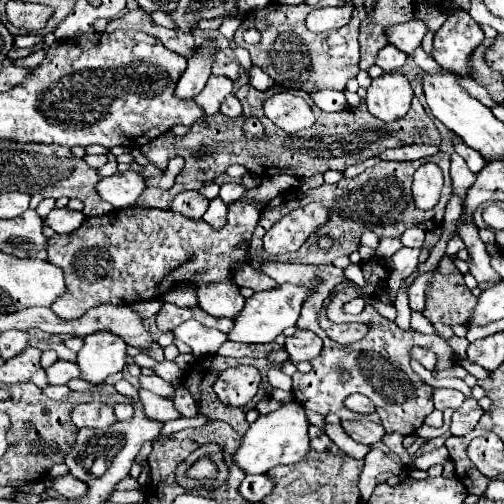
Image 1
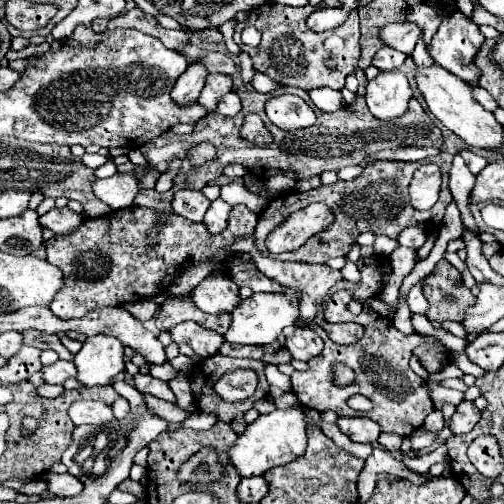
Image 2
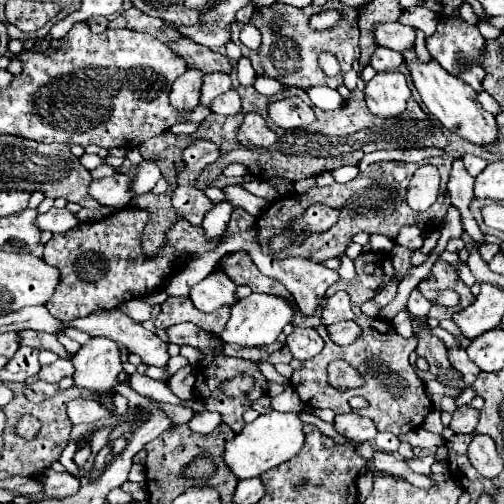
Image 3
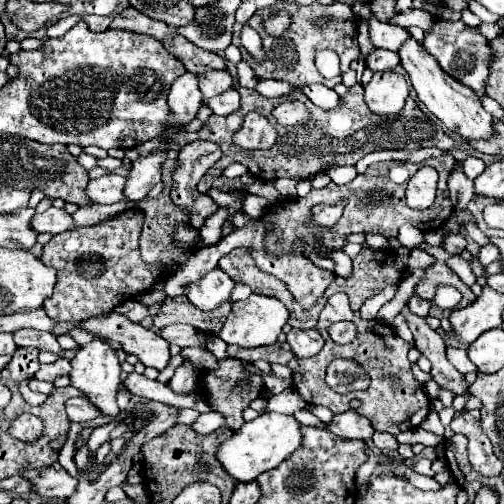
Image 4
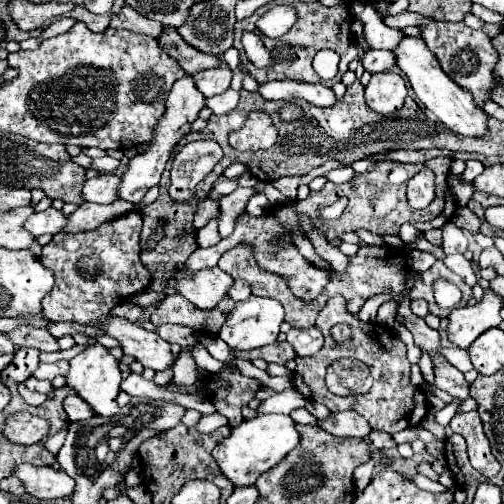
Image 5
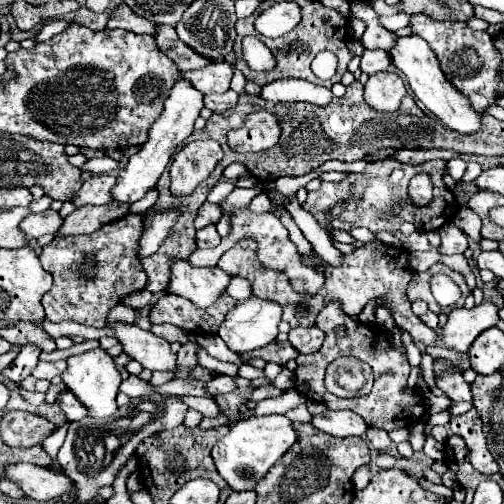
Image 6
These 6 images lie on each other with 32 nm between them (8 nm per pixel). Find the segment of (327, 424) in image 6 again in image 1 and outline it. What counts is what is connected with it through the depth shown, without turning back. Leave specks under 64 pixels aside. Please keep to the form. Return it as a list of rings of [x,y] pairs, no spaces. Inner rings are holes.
[[[350,420],[350,422],[342,422],[342,426],[344,426],[344,430],[356,440],[356,442],[360,442],[360,444],[366,444],[366,446],[376,446],[376,444],[380,444],[382,442],[382,438],[384,438],[384,428],[380,426],[380,424],[374,424],[374,422],[354,422],[354,420]]]

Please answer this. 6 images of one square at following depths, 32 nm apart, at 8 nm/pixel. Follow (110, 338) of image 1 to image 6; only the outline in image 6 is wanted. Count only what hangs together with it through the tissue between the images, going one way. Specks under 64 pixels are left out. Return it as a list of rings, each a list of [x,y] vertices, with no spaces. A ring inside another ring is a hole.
[[[94,348],[88,350],[84,354],[72,356],[66,360],[68,362],[68,370],[62,374],[62,380],[66,384],[66,388],[82,400],[82,404],[88,408],[92,418],[102,418],[102,416],[112,416],[118,412],[118,404],[116,404],[116,394],[118,394],[118,386],[122,382],[120,372],[114,364],[114,358],[102,350],[102,348]]]

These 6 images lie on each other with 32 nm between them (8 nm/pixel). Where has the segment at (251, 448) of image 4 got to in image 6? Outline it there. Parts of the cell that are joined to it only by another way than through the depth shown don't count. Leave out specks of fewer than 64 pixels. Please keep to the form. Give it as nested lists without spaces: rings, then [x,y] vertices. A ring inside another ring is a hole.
[[[282,414],[252,416],[230,424],[228,436],[220,438],[212,448],[212,458],[220,476],[230,484],[232,490],[252,490],[256,482],[296,444],[298,434],[292,428],[292,420]]]

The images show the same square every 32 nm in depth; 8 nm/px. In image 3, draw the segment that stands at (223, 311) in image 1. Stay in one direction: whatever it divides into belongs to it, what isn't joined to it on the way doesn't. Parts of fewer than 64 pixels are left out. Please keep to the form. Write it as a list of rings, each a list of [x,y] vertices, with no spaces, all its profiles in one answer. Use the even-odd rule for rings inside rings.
[[[212,272],[190,290],[190,300],[202,312],[216,312],[222,306],[234,306],[238,302],[236,284],[232,284],[224,272]]]

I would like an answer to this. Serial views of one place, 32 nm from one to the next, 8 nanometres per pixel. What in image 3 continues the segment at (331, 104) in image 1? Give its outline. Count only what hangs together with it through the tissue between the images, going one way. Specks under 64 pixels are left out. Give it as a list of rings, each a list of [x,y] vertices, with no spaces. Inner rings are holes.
[[[328,86],[308,88],[308,96],[310,96],[312,104],[318,106],[320,110],[336,110],[336,108],[340,108],[340,104],[344,104],[344,98]]]

